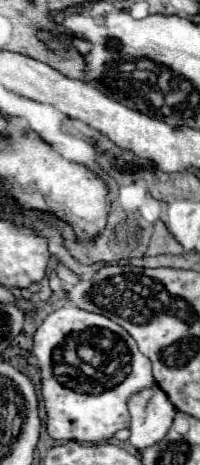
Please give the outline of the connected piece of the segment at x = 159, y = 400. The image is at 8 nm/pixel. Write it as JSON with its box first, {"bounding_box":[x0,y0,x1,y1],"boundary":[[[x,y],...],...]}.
{"bounding_box":[129,387,175,449],"boundary":[[[149,387],[129,399],[131,413],[131,445],[147,449],[159,443],[175,417],[175,407],[161,387]]]}

